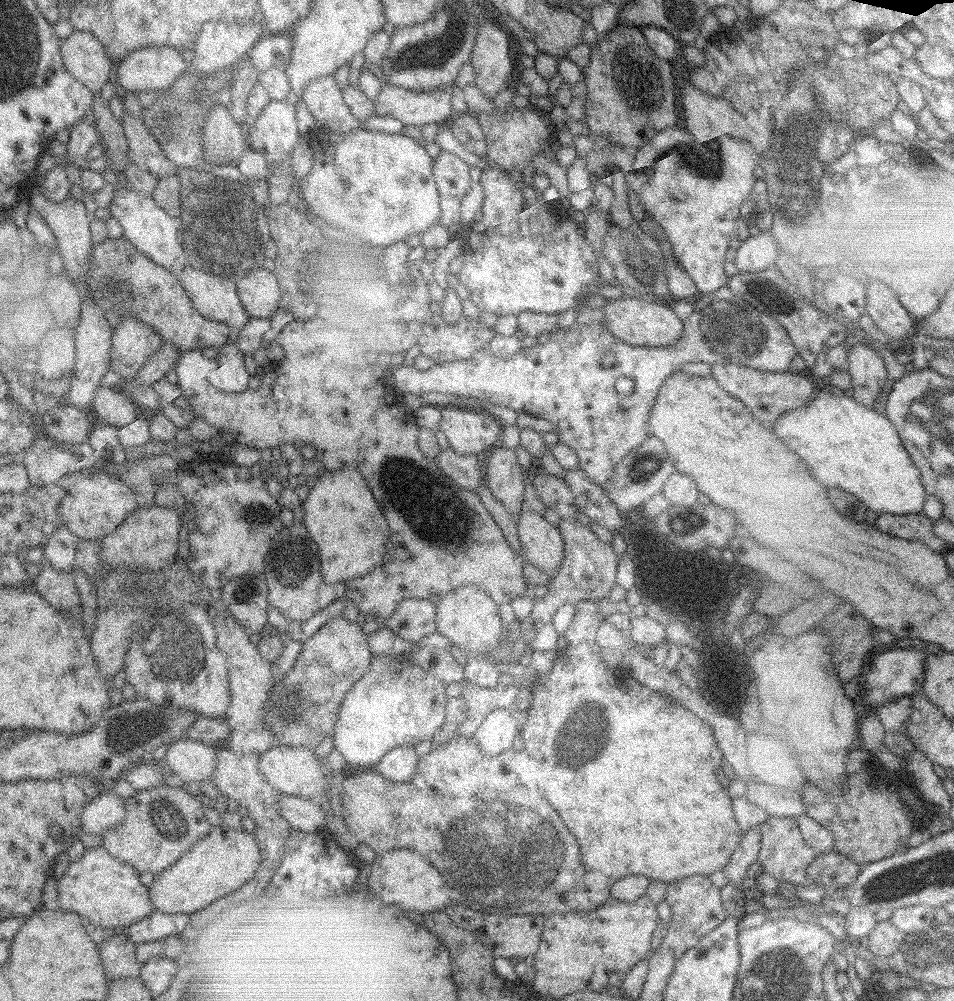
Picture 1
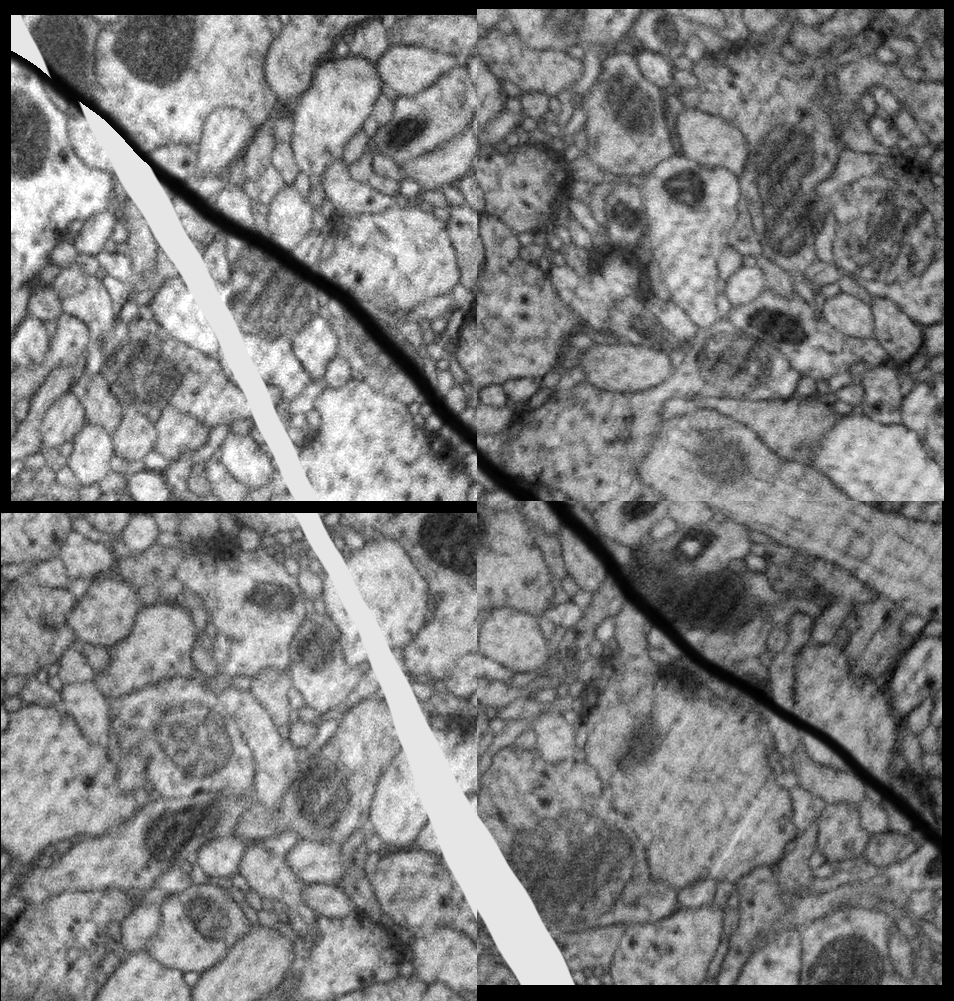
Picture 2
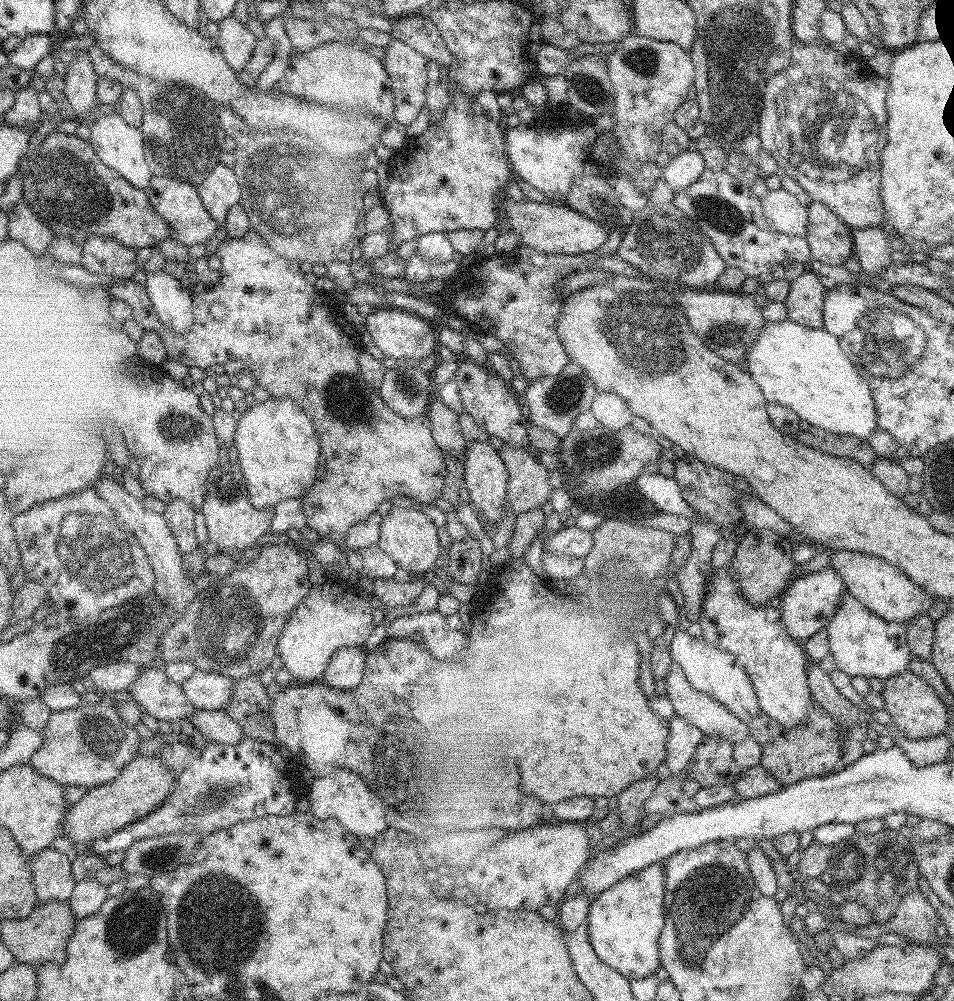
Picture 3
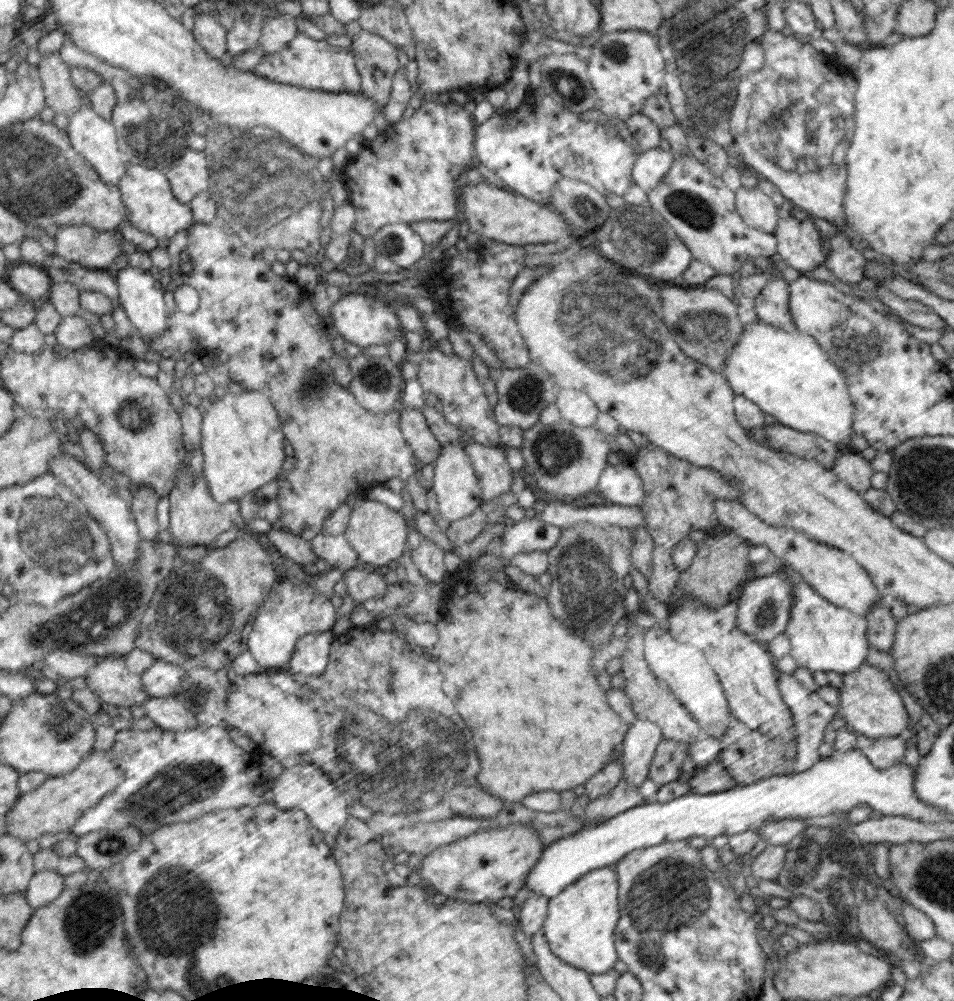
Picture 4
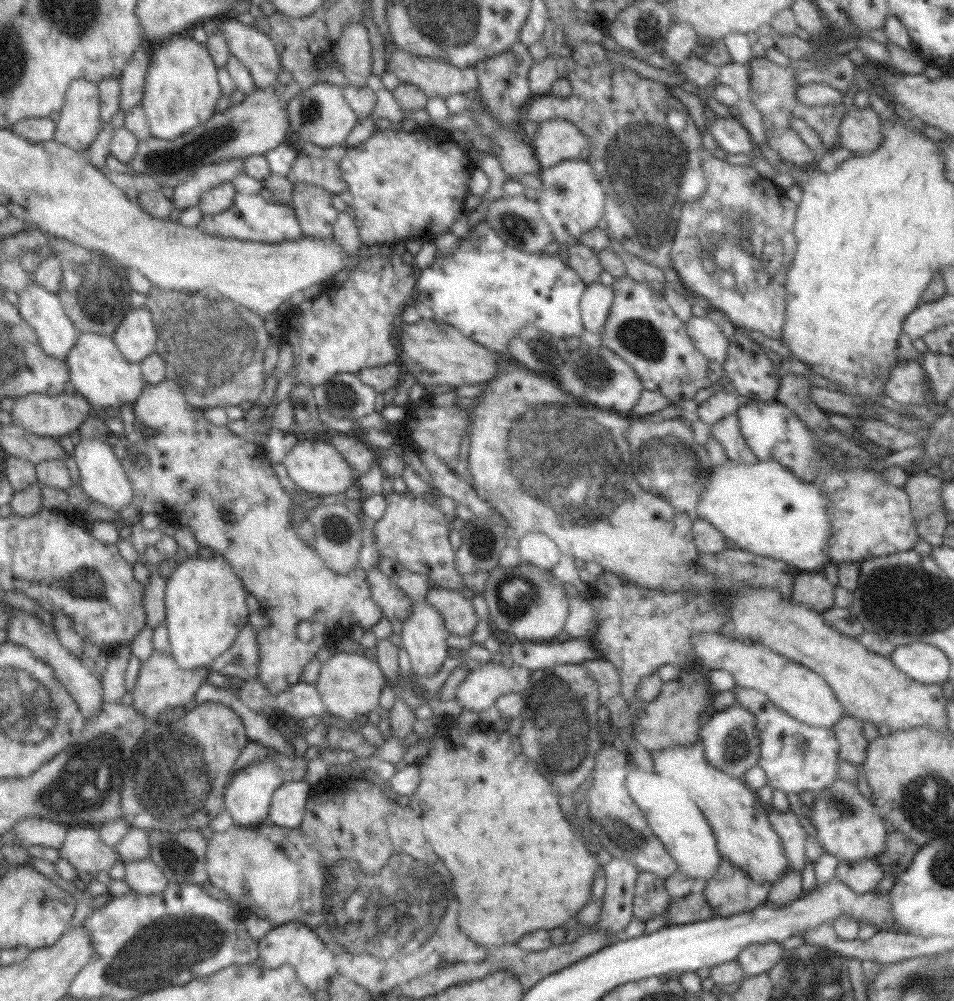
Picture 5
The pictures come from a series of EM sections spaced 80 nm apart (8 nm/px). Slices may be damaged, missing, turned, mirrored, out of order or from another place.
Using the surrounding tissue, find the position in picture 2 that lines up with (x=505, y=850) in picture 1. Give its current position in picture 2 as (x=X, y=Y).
(x=576, y=862)

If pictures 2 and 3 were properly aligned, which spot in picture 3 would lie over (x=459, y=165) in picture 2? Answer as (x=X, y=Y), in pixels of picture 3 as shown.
(x=407, y=6)

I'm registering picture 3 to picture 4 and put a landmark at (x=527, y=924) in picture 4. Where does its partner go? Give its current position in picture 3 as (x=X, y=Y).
(x=566, y=932)

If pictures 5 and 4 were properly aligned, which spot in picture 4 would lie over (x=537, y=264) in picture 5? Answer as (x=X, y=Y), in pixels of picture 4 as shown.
(x=591, y=126)

